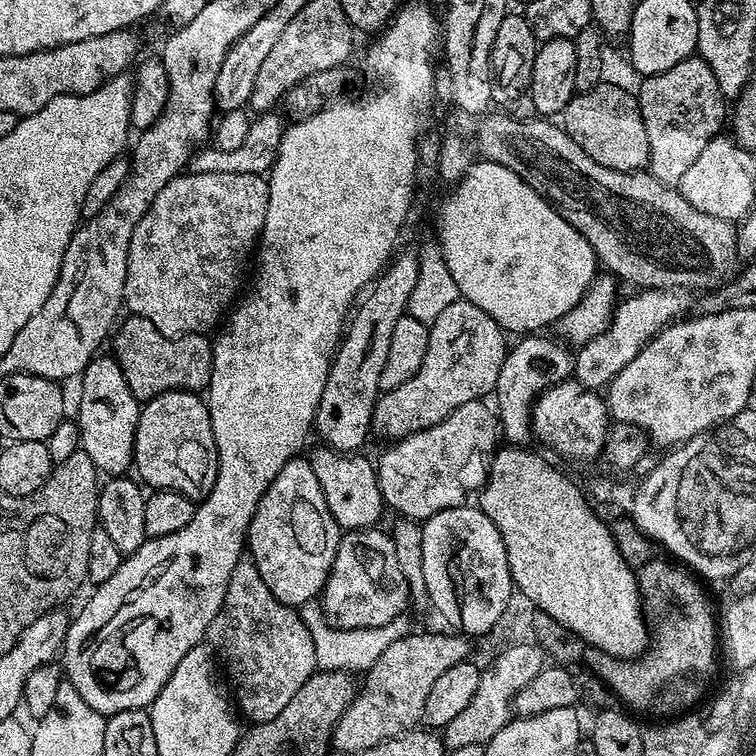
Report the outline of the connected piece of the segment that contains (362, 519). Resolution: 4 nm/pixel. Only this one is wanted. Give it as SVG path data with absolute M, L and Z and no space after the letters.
M327 446L319 447L310 453L312 469L314 474L318 474L318 486L322 486L326 506L330 506L330 514L336 525L341 530L359 530L379 525L380 515L386 512L386 505L373 461L360 456L364 454L336 452Z

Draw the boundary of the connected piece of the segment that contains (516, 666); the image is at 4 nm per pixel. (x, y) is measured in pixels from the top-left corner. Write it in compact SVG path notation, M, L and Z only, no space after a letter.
M536 642L510 645L497 651L494 660L480 673L478 691L474 693L474 698L470 698L470 703L462 709L462 714L456 715L442 730L445 749L487 745L488 740L494 738L494 734L498 734L498 730L502 730L502 726L506 726L508 721L513 719L514 698L518 690L522 690L522 686L526 686L526 682L534 678L534 674L538 674L545 668L544 657L546 657L544 648Z

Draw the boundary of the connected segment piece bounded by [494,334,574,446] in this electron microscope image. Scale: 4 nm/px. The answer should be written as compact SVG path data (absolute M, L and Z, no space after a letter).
M528 334L517 339L520 341L509 347L502 362L502 370L498 370L498 382L494 389L494 397L496 396L494 411L503 439L505 436L508 439L505 441L512 446L524 446L533 439L532 407L536 399L550 386L569 379L574 372L573 353L571 351L568 353L569 349L551 335L550 337L544 335L548 334Z

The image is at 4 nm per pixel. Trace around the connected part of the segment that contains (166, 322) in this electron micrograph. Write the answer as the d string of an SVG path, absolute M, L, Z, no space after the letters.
M188 170L162 186L158 198L154 198L146 214L142 214L142 222L134 226L134 238L130 238L124 283L127 311L146 318L146 322L154 322L164 336L190 336L207 333L207 328L215 329L226 309L237 299L236 287L240 284L244 263L251 252L253 255L266 222L267 201L268 181L263 175L198 174Z

